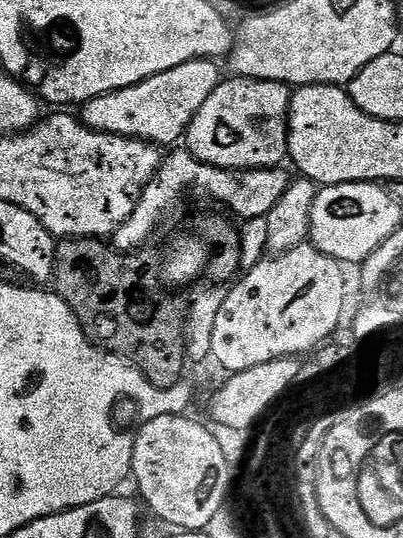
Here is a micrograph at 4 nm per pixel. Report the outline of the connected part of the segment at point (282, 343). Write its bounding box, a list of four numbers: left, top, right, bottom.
[210,245,346,373]

